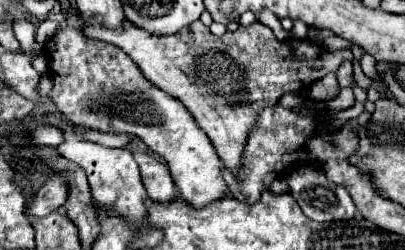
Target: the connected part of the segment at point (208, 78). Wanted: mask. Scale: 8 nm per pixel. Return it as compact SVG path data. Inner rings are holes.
M99 20L83 26L83 32L89 38L119 46L151 84L181 100L197 126L209 136L225 168L235 176L243 162L249 132L263 108L275 106L285 92L303 90L325 74L335 72L343 60L353 60L351 50L329 52L325 46L295 38L279 42L271 28L259 22L249 28L239 26L221 38L213 36L201 20L171 36L151 36L131 22L123 22L121 30L107 30L101 28Z

